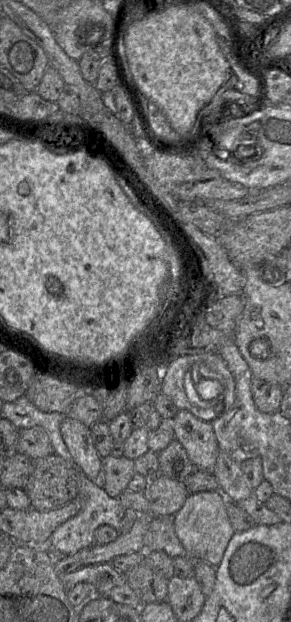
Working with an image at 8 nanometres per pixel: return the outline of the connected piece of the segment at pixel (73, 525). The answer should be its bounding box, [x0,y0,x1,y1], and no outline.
[51,471,124,555]

